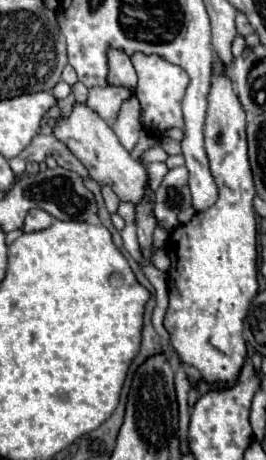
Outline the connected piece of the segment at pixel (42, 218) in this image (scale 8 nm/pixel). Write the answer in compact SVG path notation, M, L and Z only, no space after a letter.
M35 208L27 214L25 218L25 224L23 224L23 232L35 232L35 230L45 230L49 228L53 222L53 216L43 212L41 208Z

